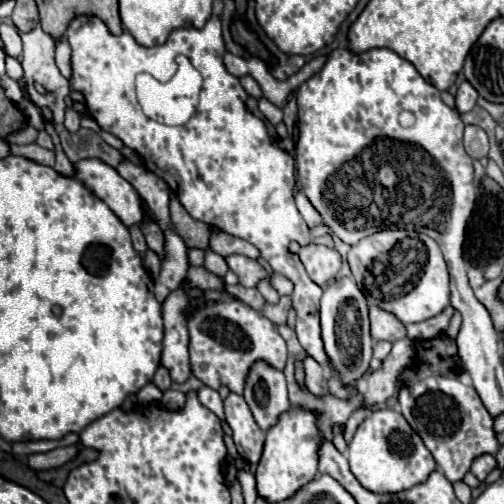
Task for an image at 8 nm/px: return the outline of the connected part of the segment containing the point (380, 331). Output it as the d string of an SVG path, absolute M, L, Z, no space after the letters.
M370 307L370 329L372 339L380 341L398 341L406 337L406 327L388 311L380 311L380 307Z

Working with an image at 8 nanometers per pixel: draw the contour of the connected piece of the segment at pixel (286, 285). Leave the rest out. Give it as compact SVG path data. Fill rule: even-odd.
M272 273L272 287L280 295L290 295L292 293L292 283L284 275L280 275L280 273Z

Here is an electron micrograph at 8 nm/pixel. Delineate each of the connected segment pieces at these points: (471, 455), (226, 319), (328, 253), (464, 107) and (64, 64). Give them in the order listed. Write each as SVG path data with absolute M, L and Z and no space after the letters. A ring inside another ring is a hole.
M424 375L410 389L400 389L398 401L402 415L422 437L448 481L460 481L466 471L470 471L476 457L486 453L496 455L500 451L494 419L482 405L474 387L466 387L456 375Z
M240 299L212 301L200 307L188 319L188 333L192 375L210 389L218 389L224 385L232 393L242 395L248 373L256 361L264 361L266 365L284 371L288 359L286 341L276 331L276 325Z
M308 244L300 248L298 255L302 265L306 267L308 277L320 287L326 285L342 265L340 255L334 249L322 245Z
M462 81L456 95L456 111L458 113L470 111L476 105L476 99L478 99L478 91L468 81Z
M66 39L56 41L56 65L58 65L60 73L66 79L72 77L72 63L70 63L70 59L72 59L72 49L68 47L68 41Z

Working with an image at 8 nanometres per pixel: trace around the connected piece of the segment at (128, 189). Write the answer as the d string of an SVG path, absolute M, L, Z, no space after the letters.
M84 159L74 167L76 177L92 189L92 193L98 195L98 199L102 199L126 227L142 223L142 199L136 189L116 173L114 167L102 163L100 159Z

